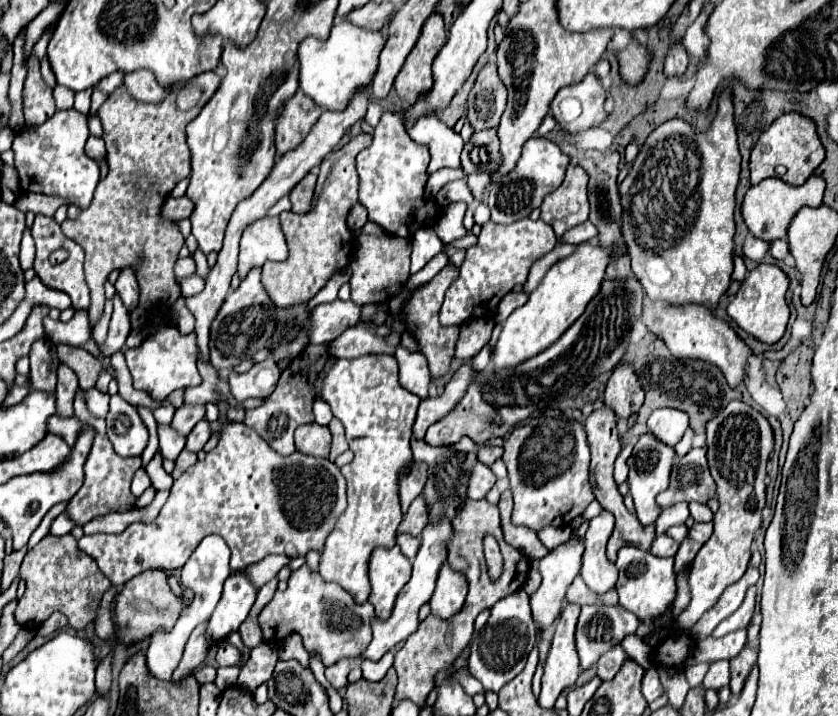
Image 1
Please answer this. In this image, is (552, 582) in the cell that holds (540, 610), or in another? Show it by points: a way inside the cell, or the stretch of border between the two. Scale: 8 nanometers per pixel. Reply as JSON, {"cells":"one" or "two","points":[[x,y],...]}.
{"cells":"one","points":[[550,596]]}

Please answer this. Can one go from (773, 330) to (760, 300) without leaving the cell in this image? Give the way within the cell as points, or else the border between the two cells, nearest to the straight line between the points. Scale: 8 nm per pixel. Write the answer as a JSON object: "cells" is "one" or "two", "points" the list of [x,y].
{"cells":"one","points":[[762,328]]}

